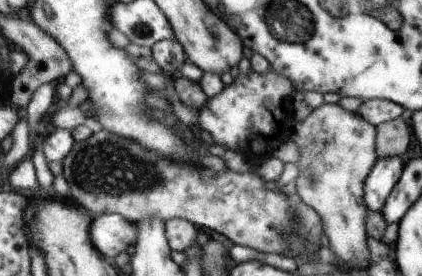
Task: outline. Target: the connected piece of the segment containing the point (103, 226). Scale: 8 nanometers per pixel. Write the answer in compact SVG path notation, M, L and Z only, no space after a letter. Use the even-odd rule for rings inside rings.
M101 214L94 218L94 229L90 229L90 237L94 237L94 247L102 257L116 257L124 253L126 248L136 241L136 225L120 214Z

